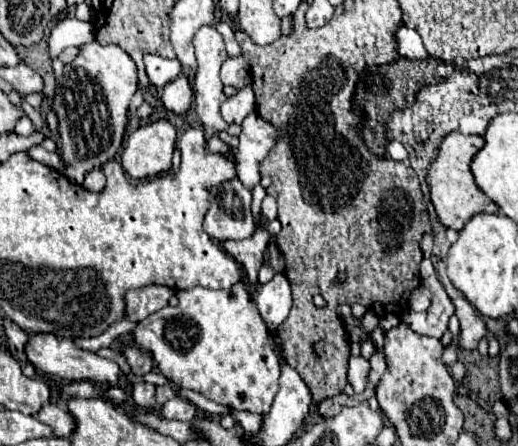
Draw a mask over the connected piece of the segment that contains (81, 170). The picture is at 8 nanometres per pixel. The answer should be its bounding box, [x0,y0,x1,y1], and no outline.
[57,42,137,184]

